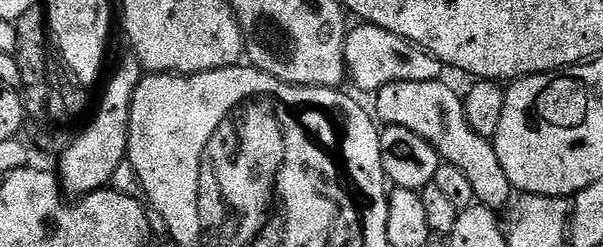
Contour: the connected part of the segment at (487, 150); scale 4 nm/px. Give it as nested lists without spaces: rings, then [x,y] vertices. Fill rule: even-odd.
[[[444,80],[420,81],[419,83],[387,83],[387,87],[383,87],[375,95],[375,101],[377,101],[376,120],[382,126],[407,127],[407,131],[415,131],[415,135],[427,139],[427,143],[431,143],[431,147],[435,147],[435,151],[441,156],[444,164],[457,165],[459,171],[463,171],[463,175],[467,175],[471,187],[475,187],[476,204],[486,205],[487,208],[494,211],[500,210],[500,205],[507,204],[509,196],[514,196],[513,184],[507,179],[503,167],[499,167],[499,155],[495,155],[492,140],[483,135],[475,135],[471,131],[471,127],[467,123],[462,94],[460,92],[457,94],[451,86],[445,84]]]

